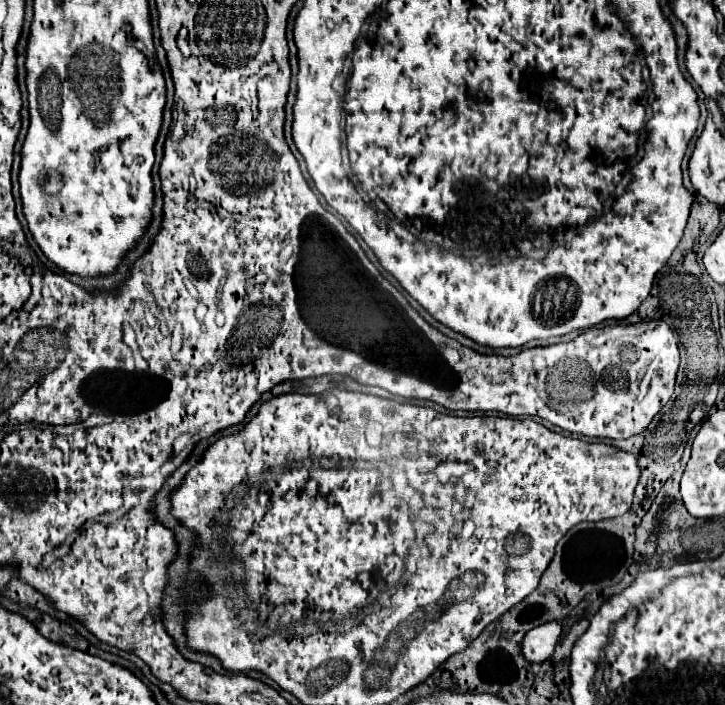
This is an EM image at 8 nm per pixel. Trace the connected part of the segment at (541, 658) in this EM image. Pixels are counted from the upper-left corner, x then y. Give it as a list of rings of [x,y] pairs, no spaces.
[[[557,620],[545,622],[533,630],[529,630],[523,638],[523,654],[533,664],[541,664],[553,656],[555,644],[561,636],[561,624]]]

